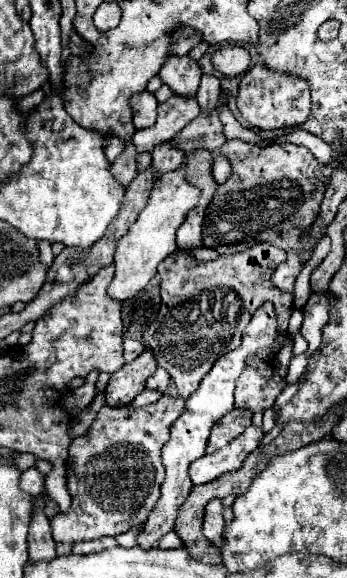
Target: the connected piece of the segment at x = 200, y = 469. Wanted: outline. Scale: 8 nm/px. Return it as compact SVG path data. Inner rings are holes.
M250 426L244 434L232 440L228 446L220 448L218 452L204 454L202 458L190 464L190 478L194 484L206 484L220 478L226 472L236 472L242 468L244 458L258 448L264 432L256 426Z

